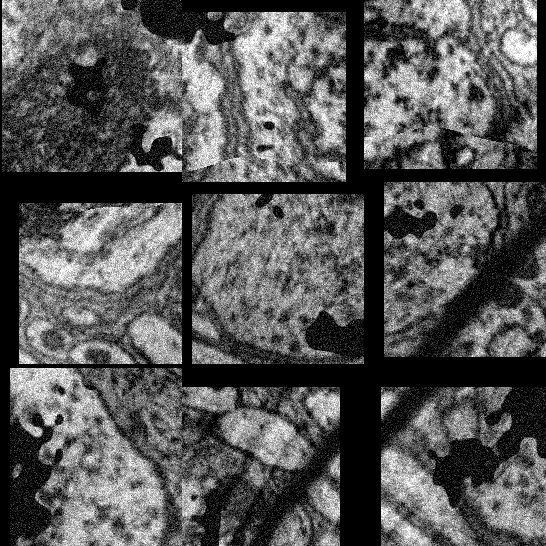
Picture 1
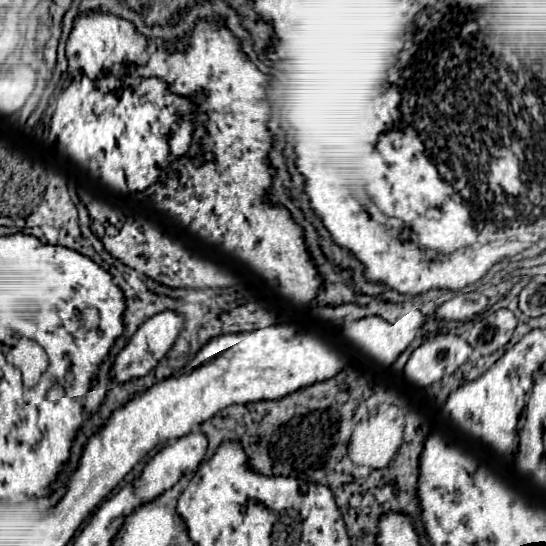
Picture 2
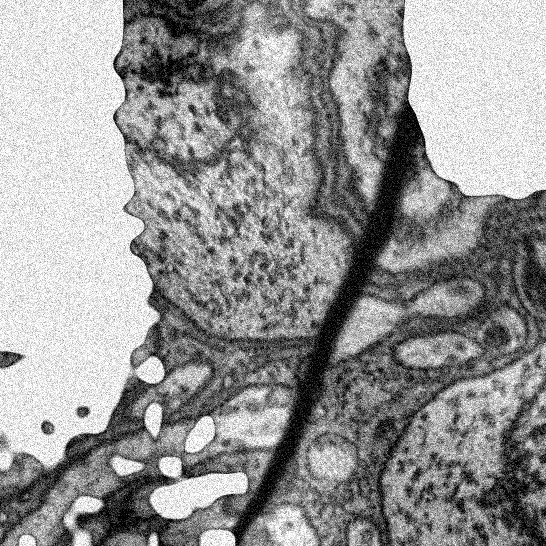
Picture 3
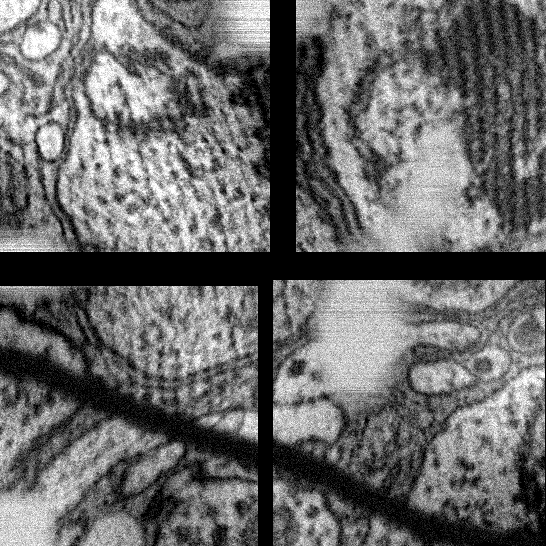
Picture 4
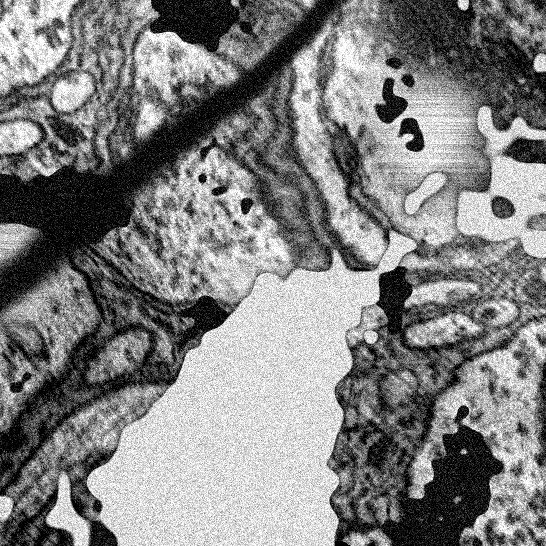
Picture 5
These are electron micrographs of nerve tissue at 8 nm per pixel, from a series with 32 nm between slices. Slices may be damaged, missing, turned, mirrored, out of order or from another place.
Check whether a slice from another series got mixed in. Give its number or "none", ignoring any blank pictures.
none

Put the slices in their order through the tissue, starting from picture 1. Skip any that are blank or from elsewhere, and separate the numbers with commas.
1, 2, 3, 4, 5

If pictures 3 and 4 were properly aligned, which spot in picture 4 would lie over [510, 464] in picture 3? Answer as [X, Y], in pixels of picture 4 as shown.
[531, 503]

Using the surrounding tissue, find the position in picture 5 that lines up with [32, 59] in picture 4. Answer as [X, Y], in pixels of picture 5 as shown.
[62, 111]

